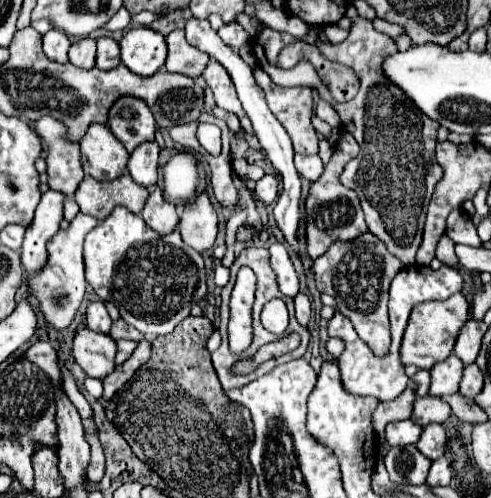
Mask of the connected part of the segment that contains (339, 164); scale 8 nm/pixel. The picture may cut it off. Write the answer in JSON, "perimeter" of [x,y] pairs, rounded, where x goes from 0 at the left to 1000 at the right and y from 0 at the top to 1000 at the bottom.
{"perimeter":[[[697,265],[688,297],[680,301],[672,325],[664,329],[660,349],[644,365],[635,365],[635,373],[631,373],[631,386],[623,394],[623,410],[619,414],[623,414],[623,426],[631,426],[627,438],[623,438],[623,502],[627,502],[627,514],[635,522],[656,514],[680,486],[688,486],[688,482],[705,482],[705,486],[721,482],[721,478],[729,478],[733,470],[741,470],[749,462],[745,446],[741,446],[741,426],[733,418],[729,390],[721,382],[701,378],[688,365],[688,349],[697,345],[701,329],[713,317],[721,317],[729,305],[733,305],[733,293],[721,281],[721,273],[713,265]]]}

